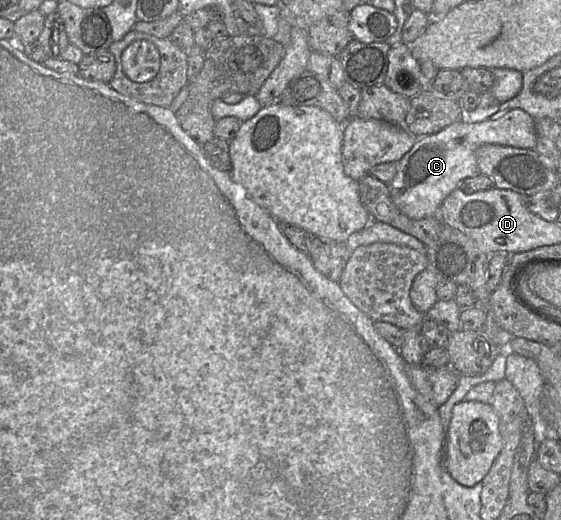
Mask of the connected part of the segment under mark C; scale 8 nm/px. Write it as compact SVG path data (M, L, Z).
M513 109L497 119L474 120L464 117L438 133L418 137L412 149L397 162L397 174L391 184L391 197L398 209L414 220L438 215L444 199L459 183L479 175L476 150L483 144L534 149L537 144L536 121L527 112Z

